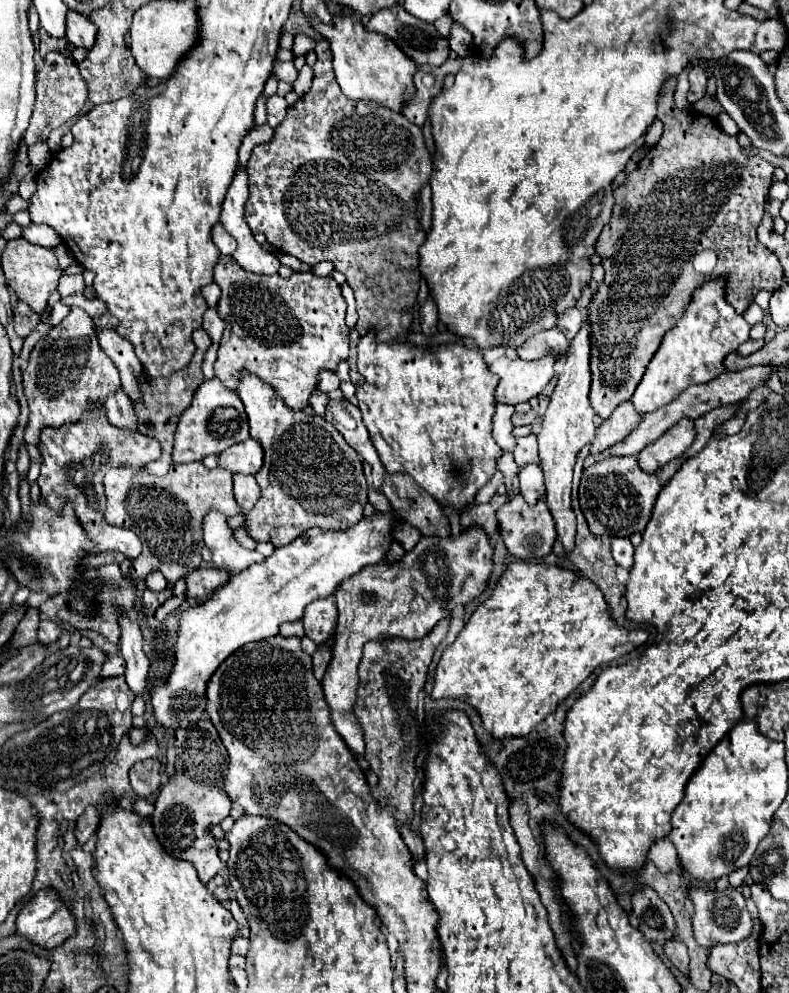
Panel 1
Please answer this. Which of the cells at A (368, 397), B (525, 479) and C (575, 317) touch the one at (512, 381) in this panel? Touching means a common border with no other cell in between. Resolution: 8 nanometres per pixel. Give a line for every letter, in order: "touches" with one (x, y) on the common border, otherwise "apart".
A: touches (497, 383)
B: apart
C: apart

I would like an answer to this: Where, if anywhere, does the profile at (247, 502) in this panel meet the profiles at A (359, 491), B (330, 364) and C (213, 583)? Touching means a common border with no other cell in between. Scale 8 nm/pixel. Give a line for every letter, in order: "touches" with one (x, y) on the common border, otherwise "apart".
A: touches (260, 494)
B: apart
C: apart

